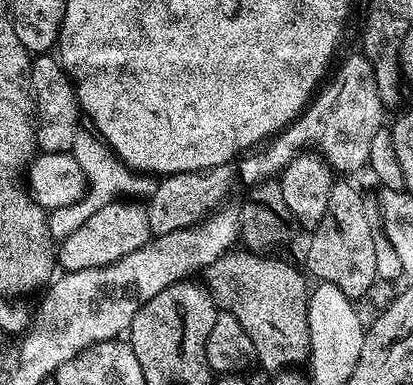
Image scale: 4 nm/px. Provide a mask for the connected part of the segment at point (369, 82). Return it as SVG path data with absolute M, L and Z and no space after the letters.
M356 51L341 65L336 65L338 68L337 73L336 68L332 73L333 81L331 76L328 83L310 99L297 119L276 135L268 145L270 148L258 160L253 160L246 166L245 172L250 176L250 181L257 182L280 173L298 159L297 151L308 144L315 144L325 152L333 152L333 164L341 172L357 172L368 165L371 138L375 138L375 134L379 134L386 123L387 109L381 103L379 90L375 86L373 63L365 56L364 51Z

